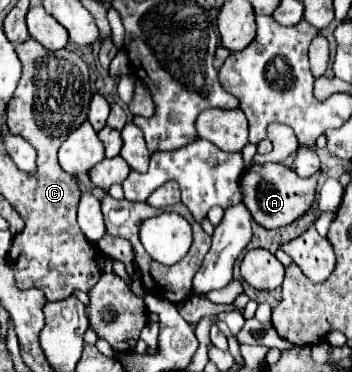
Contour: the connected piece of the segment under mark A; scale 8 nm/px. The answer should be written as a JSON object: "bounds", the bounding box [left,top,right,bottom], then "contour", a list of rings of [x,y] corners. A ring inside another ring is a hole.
{"bounds":[242,164,318,230],"contour":[[[254,164],[242,176],[242,202],[260,226],[268,230],[282,228],[292,224],[310,210],[316,196],[316,180],[318,174],[310,178],[300,178],[296,172],[292,172],[292,168],[286,168],[282,164]]]}

